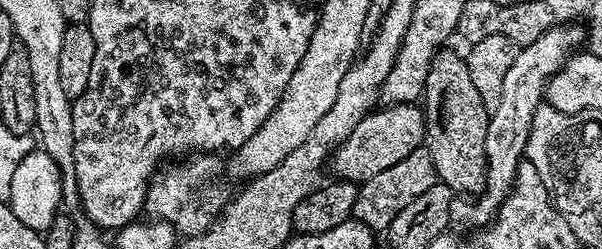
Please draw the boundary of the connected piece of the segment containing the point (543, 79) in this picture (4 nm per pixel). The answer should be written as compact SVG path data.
M556 24L541 35L537 40L533 40L533 44L522 47L516 53L513 65L509 67L509 73L505 75L505 89L501 92L501 100L490 111L488 120L488 132L485 139L485 152L487 157L487 183L484 184L481 193L483 202L475 202L471 206L471 210L475 213L475 218L479 224L487 224L494 219L499 206L506 200L507 195L511 192L511 185L515 183L517 176L517 168L520 162L524 161L527 153L527 141L533 124L533 116L538 112L540 106L544 105L545 95L547 93L547 84L559 73L563 68L564 62L567 61L569 55L576 49L575 46L581 42L581 34L575 31L576 27L571 24Z

